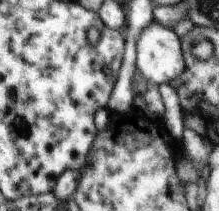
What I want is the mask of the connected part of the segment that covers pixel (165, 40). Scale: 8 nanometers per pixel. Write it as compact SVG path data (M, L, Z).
M151 20L136 38L135 68L150 86L175 79L184 70L184 59L177 34Z

